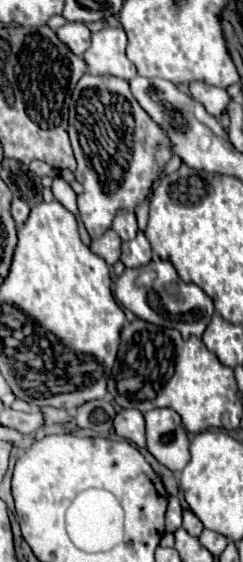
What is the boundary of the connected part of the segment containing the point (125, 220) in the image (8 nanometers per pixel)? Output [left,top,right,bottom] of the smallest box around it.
[113,210,137,240]

